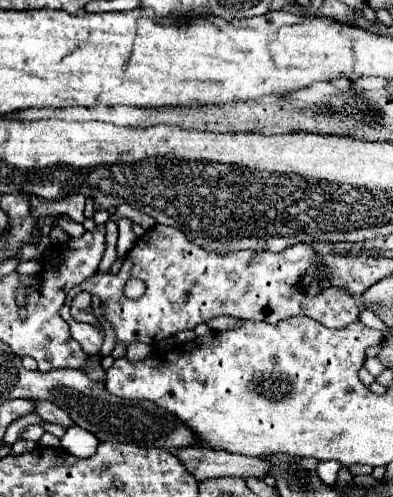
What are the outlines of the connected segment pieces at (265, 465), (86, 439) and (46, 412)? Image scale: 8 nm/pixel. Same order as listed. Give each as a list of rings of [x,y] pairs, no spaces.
[[[189,446],[177,450],[175,456],[197,480],[221,478],[221,476],[265,478],[271,470],[271,462],[267,458],[249,458],[241,454],[229,454],[223,450]]]
[[[71,426],[61,438],[61,448],[77,458],[89,458],[97,452],[99,440],[79,426]]]
[[[37,400],[37,414],[45,420],[45,422],[51,422],[51,424],[59,424],[63,428],[69,428],[69,424],[73,424],[73,420],[69,418],[67,412],[61,412],[61,408],[57,408],[55,404],[49,404],[45,400]]]

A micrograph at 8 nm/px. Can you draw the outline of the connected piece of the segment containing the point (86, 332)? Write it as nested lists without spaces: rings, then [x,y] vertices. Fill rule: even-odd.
[[[157,224],[137,240],[117,274],[95,272],[89,280],[69,290],[61,316],[69,324],[71,337],[80,343],[85,354],[99,354],[105,334],[97,330],[97,326],[79,324],[71,318],[69,302],[83,290],[105,302],[117,342],[125,346],[133,342],[153,344],[181,330],[193,330],[197,324],[223,314],[245,320],[265,320],[271,324],[301,314],[329,328],[345,328],[353,320],[359,320],[359,306],[345,290],[329,288],[317,296],[307,296],[299,290],[297,280],[313,262],[315,252],[309,244],[289,246],[279,254],[253,250],[217,254],[189,242],[179,228]],[[131,278],[143,280],[147,286],[145,294],[137,300],[123,294],[123,288]]]

